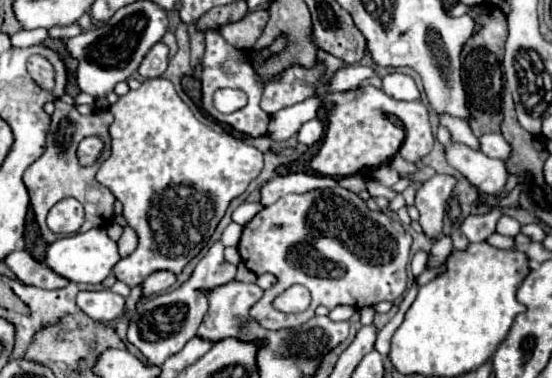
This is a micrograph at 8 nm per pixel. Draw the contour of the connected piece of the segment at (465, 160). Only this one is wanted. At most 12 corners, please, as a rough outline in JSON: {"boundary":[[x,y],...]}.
{"boundary":[[463,144],[445,148],[447,162],[483,194],[505,190],[503,160]]}

